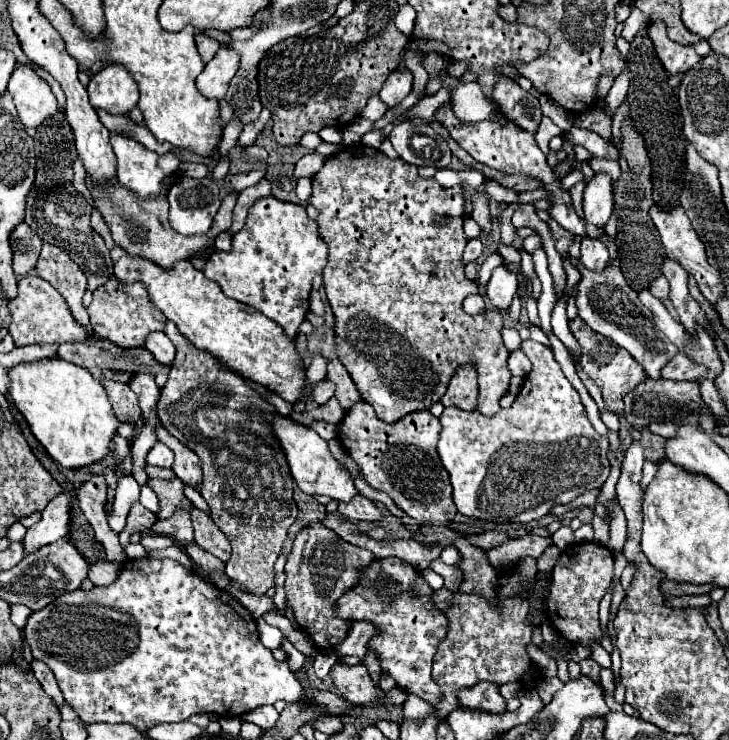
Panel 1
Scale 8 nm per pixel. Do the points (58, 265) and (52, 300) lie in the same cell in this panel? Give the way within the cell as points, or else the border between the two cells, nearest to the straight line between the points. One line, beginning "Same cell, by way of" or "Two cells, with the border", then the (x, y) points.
Two cells, with the border (34, 272), (61, 293), (61, 296), (63, 296), (67, 303), (68, 311), (70, 311), (75, 322), (87, 329), (89, 339)

